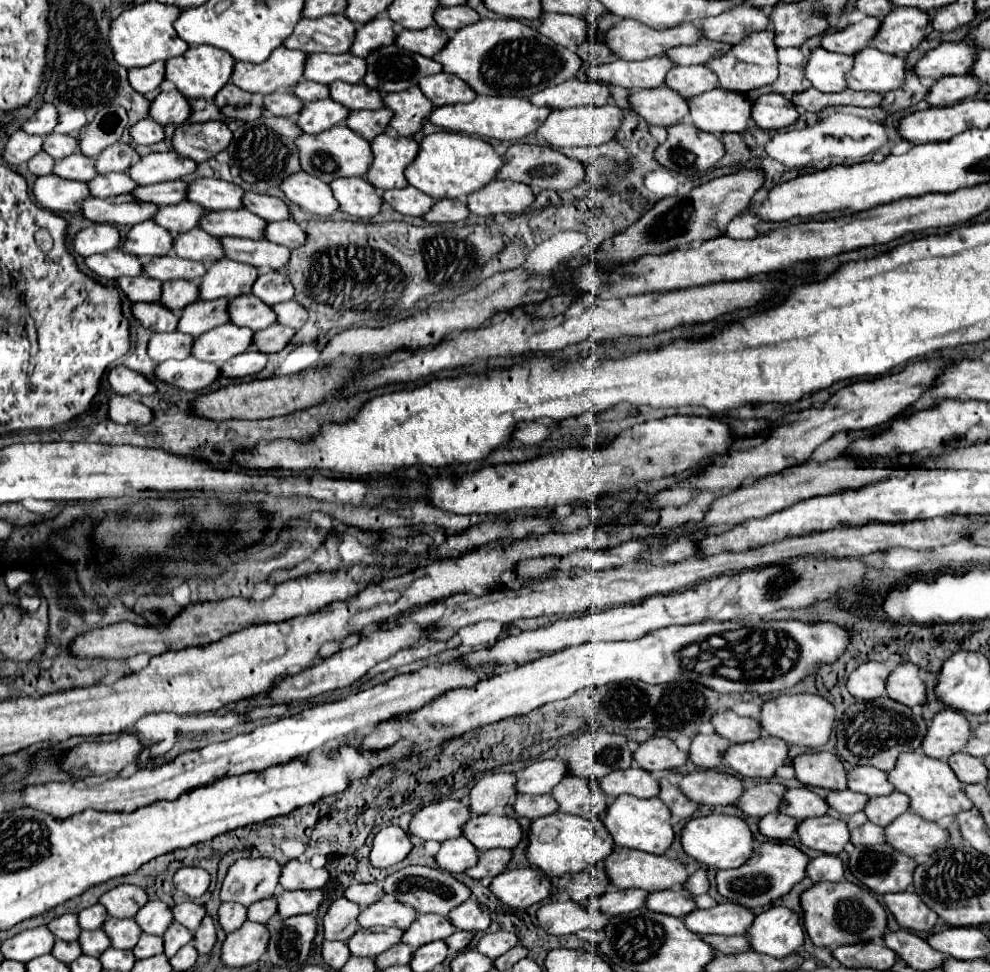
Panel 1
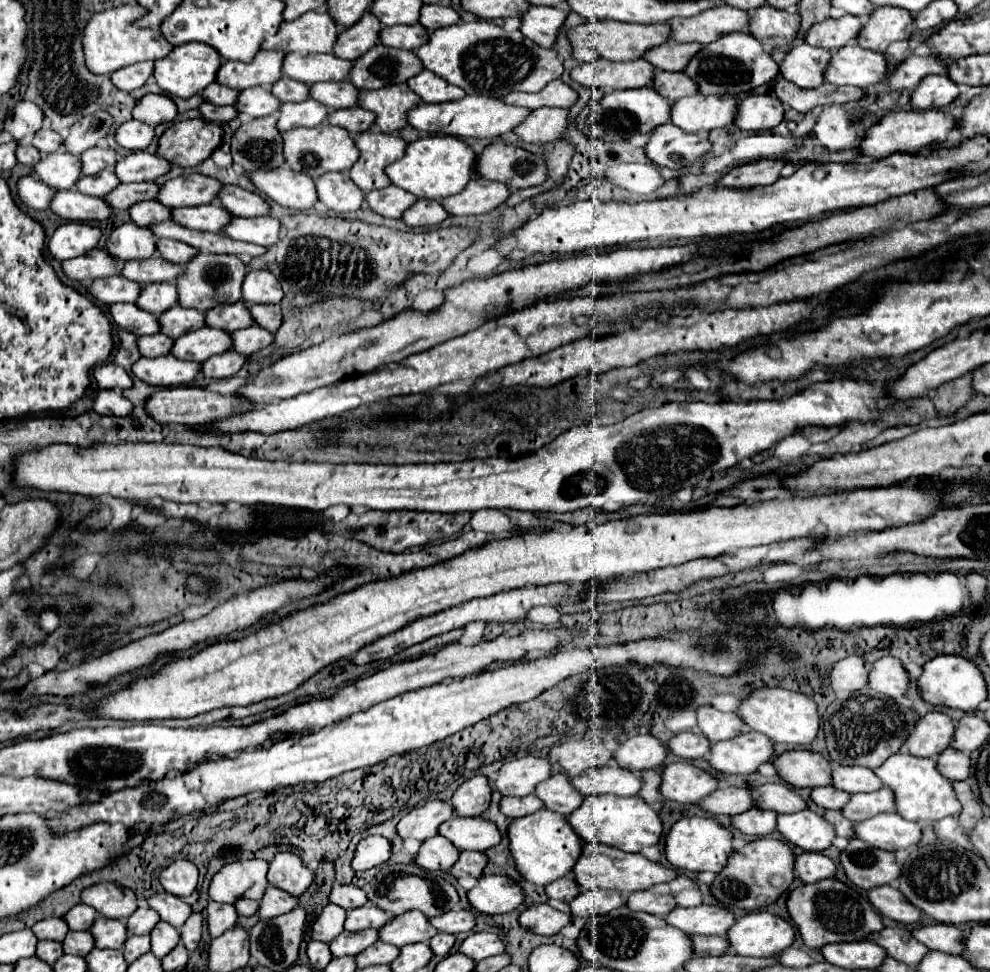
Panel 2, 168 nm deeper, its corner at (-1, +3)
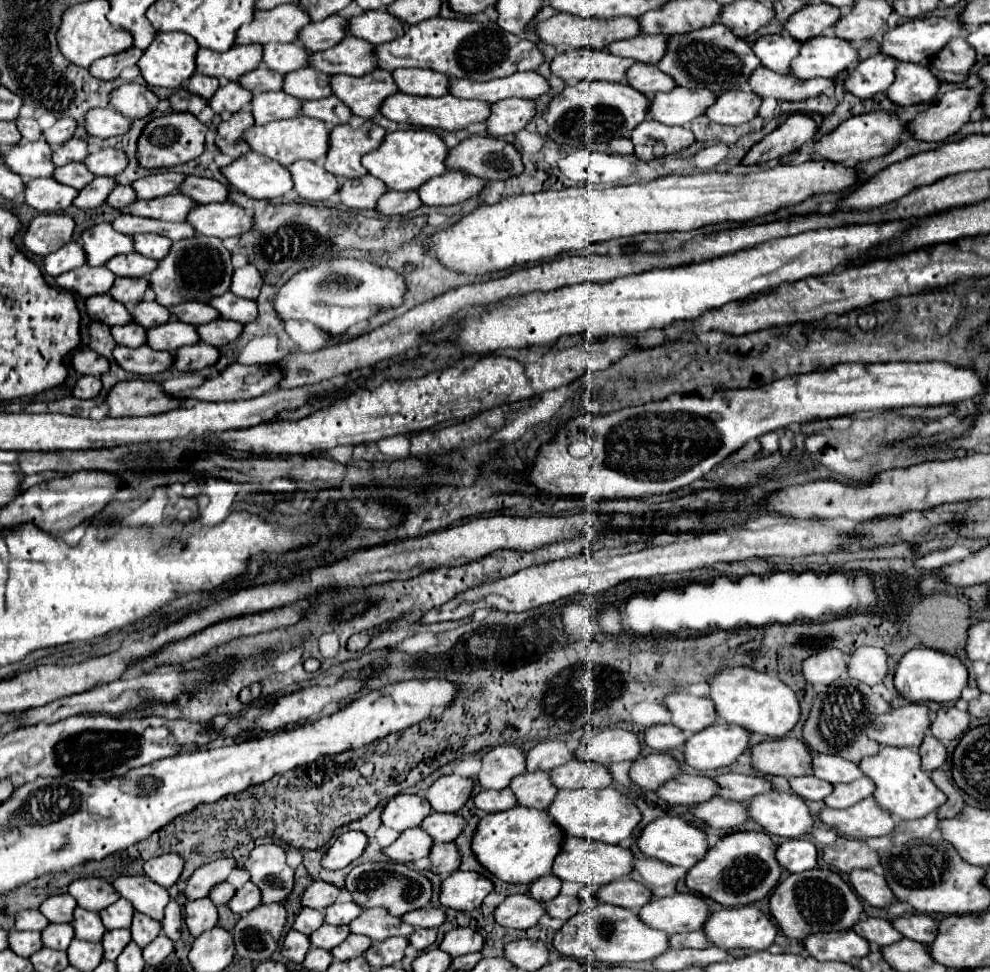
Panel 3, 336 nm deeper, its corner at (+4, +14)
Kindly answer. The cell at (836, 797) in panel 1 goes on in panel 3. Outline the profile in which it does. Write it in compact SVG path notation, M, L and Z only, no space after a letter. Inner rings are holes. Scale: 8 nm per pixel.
M815 775L789 779L789 785L801 799L807 799L807 801L823 801L833 791L831 783L817 779Z

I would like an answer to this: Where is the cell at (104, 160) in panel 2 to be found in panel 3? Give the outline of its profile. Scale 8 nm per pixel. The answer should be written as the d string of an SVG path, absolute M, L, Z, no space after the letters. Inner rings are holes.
M73 137L71 141L67 141L59 149L55 149L55 165L63 167L63 165L73 163L73 161L83 161L87 155L89 155L87 141Z

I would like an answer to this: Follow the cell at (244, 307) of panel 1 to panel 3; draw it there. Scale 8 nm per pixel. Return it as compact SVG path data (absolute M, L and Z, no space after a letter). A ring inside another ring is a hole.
M187 301L183 305L175 305L169 309L171 315L179 321L193 323L193 325L203 325L207 321L219 319L219 311L211 309L209 303L199 303L199 301Z

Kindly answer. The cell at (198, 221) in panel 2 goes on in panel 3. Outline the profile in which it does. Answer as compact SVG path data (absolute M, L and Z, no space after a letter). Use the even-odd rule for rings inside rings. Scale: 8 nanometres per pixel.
M171 193L165 197L149 199L149 201L135 201L135 205L129 205L127 209L121 209L123 213L153 217L161 221L187 221L187 215L191 209L195 209L199 203L183 193Z

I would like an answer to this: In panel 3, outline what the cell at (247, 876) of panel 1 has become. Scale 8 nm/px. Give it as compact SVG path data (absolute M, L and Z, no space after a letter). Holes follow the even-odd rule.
M233 857L217 859L217 861L213 861L213 863L207 863L207 865L199 867L199 869L191 875L191 879L187 881L187 885L185 885L185 895L187 895L191 901L201 899L201 897L207 897L209 891L211 891L215 885L227 881L229 873L231 873L233 869L237 869L237 867L239 867L239 865L237 865L237 861L235 861Z

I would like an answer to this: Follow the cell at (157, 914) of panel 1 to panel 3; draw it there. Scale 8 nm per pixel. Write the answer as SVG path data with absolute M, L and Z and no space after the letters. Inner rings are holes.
M119 899L117 903L113 903L107 909L103 909L99 915L101 915L103 925L107 929L131 927L131 921L133 921L133 915L135 915L135 907L127 899Z

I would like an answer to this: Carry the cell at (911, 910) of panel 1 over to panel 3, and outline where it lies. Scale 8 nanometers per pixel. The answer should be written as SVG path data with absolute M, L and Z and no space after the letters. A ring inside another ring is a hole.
M855 869L849 875L849 881L851 881L853 889L857 891L857 895L873 907L887 907L895 899L895 895L893 895L891 887L887 885L885 877L877 875L875 871Z

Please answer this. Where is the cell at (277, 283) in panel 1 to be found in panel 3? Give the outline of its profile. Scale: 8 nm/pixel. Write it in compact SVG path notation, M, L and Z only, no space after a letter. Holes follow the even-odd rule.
M247 263L245 267L235 269L233 283L231 283L231 291L235 295L245 299L257 299L261 293L261 287L263 287L263 275L253 263Z

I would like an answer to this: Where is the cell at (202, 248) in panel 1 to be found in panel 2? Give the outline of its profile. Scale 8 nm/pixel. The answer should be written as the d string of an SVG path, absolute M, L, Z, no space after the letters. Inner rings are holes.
M162 238L162 240L156 240L156 252L172 262L172 264L186 264L192 256L198 254L196 248L184 244L184 242L176 242L176 240L170 240L170 238Z

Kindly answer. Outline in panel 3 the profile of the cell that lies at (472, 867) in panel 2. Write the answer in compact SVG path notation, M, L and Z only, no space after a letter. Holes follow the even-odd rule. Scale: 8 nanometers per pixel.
M441 843L433 845L429 859L433 861L435 873L453 873L461 867L461 855L455 843Z

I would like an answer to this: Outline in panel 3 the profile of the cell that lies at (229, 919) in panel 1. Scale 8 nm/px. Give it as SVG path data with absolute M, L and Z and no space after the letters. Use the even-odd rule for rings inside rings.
M209 897L189 901L185 907L185 923L193 937L199 937L203 931L217 925L217 907Z

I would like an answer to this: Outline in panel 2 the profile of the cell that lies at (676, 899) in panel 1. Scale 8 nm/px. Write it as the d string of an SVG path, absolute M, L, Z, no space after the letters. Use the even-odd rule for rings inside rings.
M648 890L642 892L632 892L626 896L626 906L632 908L634 912L648 912L652 916L664 918L672 908L676 908L676 900L672 894L658 896Z

